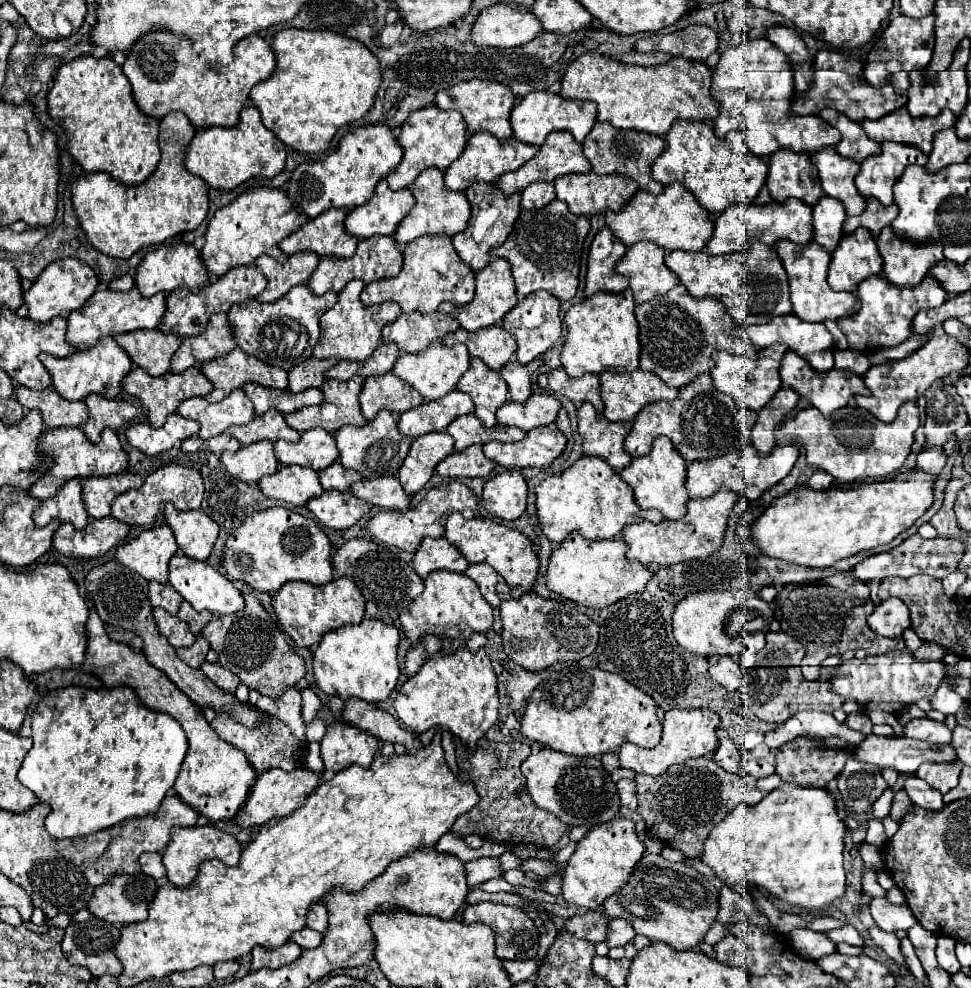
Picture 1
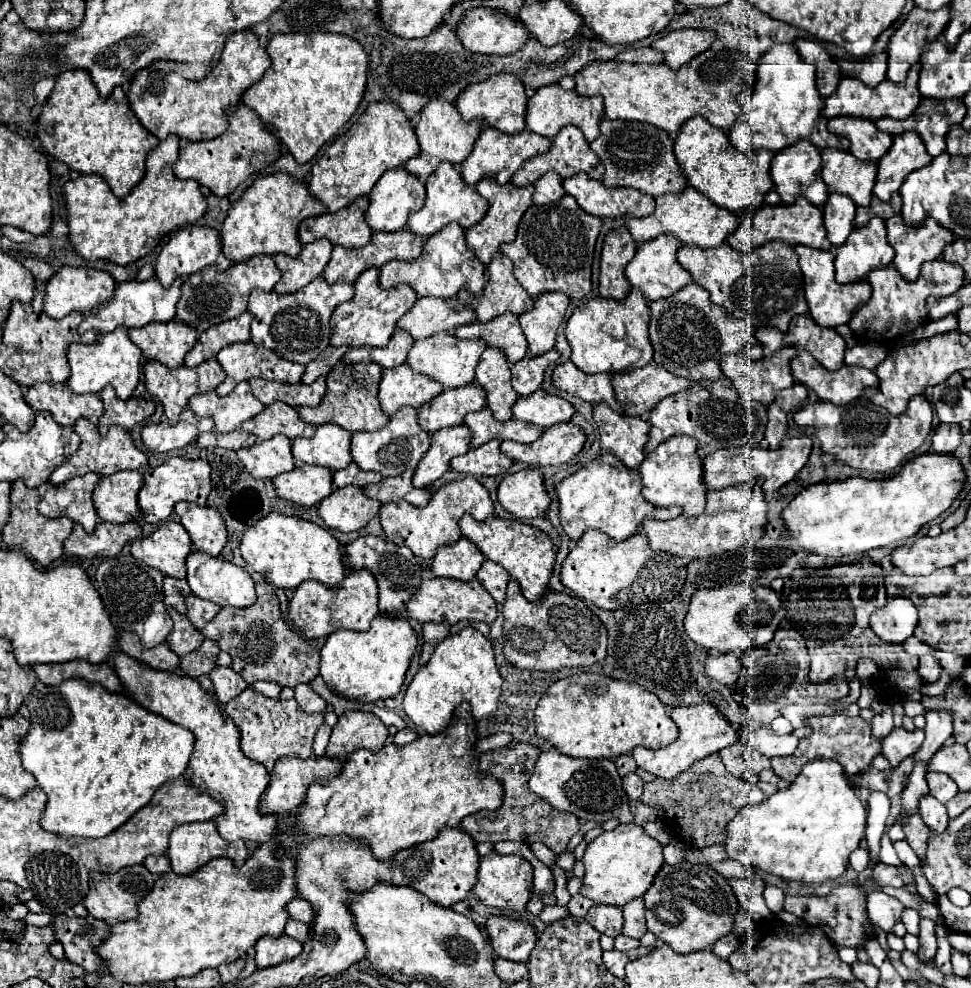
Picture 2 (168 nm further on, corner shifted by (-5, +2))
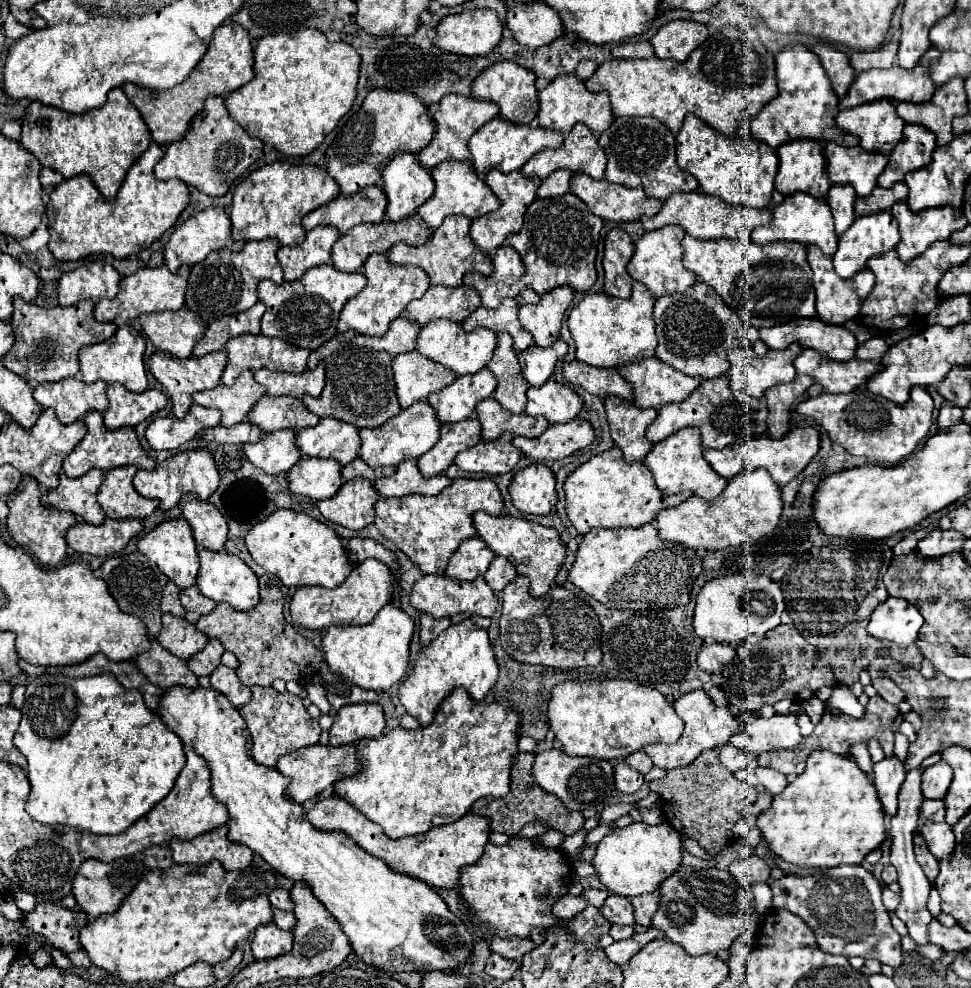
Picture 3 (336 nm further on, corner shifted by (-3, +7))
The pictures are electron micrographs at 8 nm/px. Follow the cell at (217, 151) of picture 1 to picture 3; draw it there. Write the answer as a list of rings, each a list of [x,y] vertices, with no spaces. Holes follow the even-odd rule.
[[[208,97],[202,111],[194,115],[186,137],[166,147],[154,175],[164,181],[176,177],[188,187],[194,187],[206,195],[224,195],[230,185],[262,157],[262,147],[264,143],[260,139],[250,137],[234,119],[230,119],[222,97]]]

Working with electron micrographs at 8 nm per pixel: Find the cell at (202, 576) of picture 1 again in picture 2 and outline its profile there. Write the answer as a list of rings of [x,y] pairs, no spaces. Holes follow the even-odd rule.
[[[192,552],[186,558],[186,580],[190,584],[192,594],[204,600],[212,600],[218,606],[234,606],[234,608],[246,608],[256,602],[256,592],[254,592],[254,582],[250,574],[234,564],[228,564],[226,560],[214,558],[204,552]]]

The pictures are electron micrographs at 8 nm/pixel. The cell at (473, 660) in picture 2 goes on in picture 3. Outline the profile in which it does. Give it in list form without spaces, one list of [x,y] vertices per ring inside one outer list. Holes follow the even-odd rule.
[[[464,619],[458,625],[450,625],[430,645],[420,649],[410,677],[402,683],[398,691],[398,699],[406,707],[406,711],[422,727],[426,727],[428,723],[432,723],[434,711],[452,693],[452,689],[462,685],[472,699],[480,701],[494,687],[496,679],[498,679],[498,665],[486,629],[476,627],[472,619]]]

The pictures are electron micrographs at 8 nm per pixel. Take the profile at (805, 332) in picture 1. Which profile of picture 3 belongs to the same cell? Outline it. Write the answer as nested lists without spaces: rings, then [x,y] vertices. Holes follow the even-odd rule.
[[[818,317],[794,319],[790,323],[758,331],[759,337],[770,349],[784,349],[790,343],[800,343],[802,347],[816,349],[834,361],[850,361],[858,347],[856,337],[848,329],[840,325],[828,325]]]

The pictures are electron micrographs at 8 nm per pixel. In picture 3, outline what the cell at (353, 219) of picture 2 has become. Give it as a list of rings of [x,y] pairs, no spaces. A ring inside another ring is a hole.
[[[380,185],[364,187],[352,197],[338,195],[328,205],[322,205],[316,211],[308,213],[302,225],[308,231],[318,225],[332,225],[332,227],[338,227],[340,233],[346,233],[352,227],[362,223],[382,221],[386,213],[386,203],[388,201],[384,199],[384,189],[380,189]]]

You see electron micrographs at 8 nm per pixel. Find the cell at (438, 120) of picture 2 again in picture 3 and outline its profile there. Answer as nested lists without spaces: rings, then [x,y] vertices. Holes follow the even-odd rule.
[[[446,95],[440,101],[438,111],[434,113],[434,121],[438,123],[438,131],[432,139],[432,143],[428,147],[424,147],[418,153],[418,161],[426,167],[426,169],[434,169],[438,163],[446,161],[446,159],[456,159],[456,161],[466,161],[470,157],[470,151],[466,147],[468,139],[476,133],[476,129],[480,129],[484,123],[488,123],[490,119],[494,119],[498,115],[498,105],[496,103],[488,103],[482,99],[474,99],[474,97],[464,97],[464,95]]]

